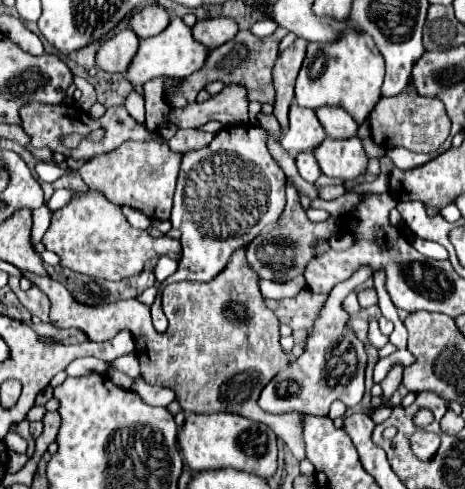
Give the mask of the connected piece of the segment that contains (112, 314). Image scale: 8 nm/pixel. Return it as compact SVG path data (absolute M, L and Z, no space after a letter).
M22 272L24 278L32 280L52 302L50 308L50 324L56 328L76 328L82 330L90 340L94 342L104 342L108 338L114 338L120 330L130 330L132 336L134 334L154 334L154 326L150 322L150 307L142 304L140 300L120 300L120 302L110 302L110 304L100 304L100 306L84 306L80 302L76 302L70 292L56 280L48 278L48 276L38 276L38 274L28 274Z

